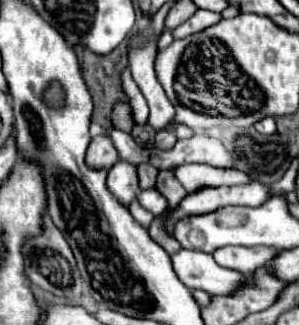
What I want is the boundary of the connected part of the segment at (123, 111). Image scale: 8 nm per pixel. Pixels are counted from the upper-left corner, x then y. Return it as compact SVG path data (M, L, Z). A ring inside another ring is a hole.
M117 103L111 114L112 125L125 132L131 132L134 121L132 118L131 107L129 103Z

